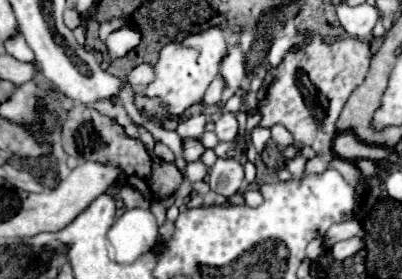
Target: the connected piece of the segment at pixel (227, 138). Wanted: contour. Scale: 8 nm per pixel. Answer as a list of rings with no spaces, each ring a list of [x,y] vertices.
[[[222,114],[216,124],[214,124],[214,132],[218,136],[220,142],[232,142],[238,134],[238,122],[236,122],[236,116],[234,114]]]

